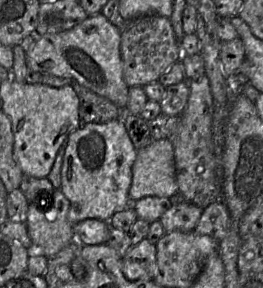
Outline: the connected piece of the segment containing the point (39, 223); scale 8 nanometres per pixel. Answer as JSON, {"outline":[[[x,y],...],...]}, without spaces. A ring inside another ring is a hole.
{"outline":[[[55,189],[50,198],[46,211],[28,203],[25,222],[33,247],[47,258],[76,241],[73,225],[68,221],[69,200],[61,189]]]}

